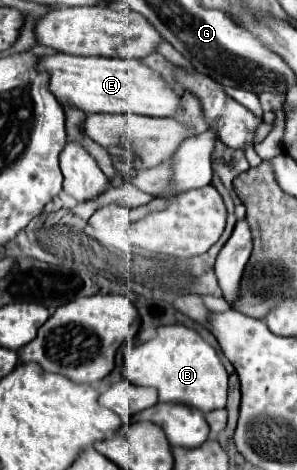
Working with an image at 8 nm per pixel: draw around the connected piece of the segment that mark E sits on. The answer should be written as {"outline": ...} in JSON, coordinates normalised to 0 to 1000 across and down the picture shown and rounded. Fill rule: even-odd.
{"outline":[[[185,113],[138,121],[125,151],[152,151],[165,160],[165,194],[205,228],[266,232],[279,240],[461,240],[502,249],[576,249],[603,232],[603,206],[582,189],[542,160],[488,143],[468,126],[259,121]]]}

